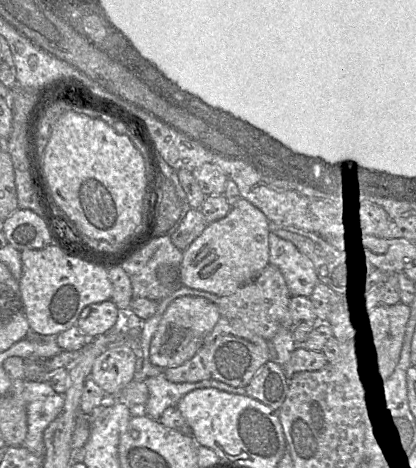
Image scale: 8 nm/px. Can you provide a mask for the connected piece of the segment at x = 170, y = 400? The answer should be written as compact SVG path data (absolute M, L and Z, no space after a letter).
M164 372L157 376L148 377L144 382L149 391L149 398L144 406L145 414L156 420L159 420L166 408L176 406L182 397L195 389L216 388L228 393L246 395L245 388L233 387L214 379L194 383L173 383L167 380Z

